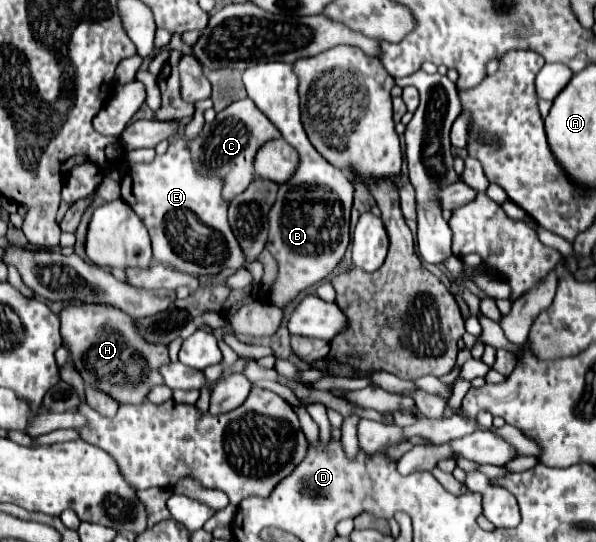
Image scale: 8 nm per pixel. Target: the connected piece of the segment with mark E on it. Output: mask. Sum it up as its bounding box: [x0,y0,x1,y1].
[120,100,244,276]

